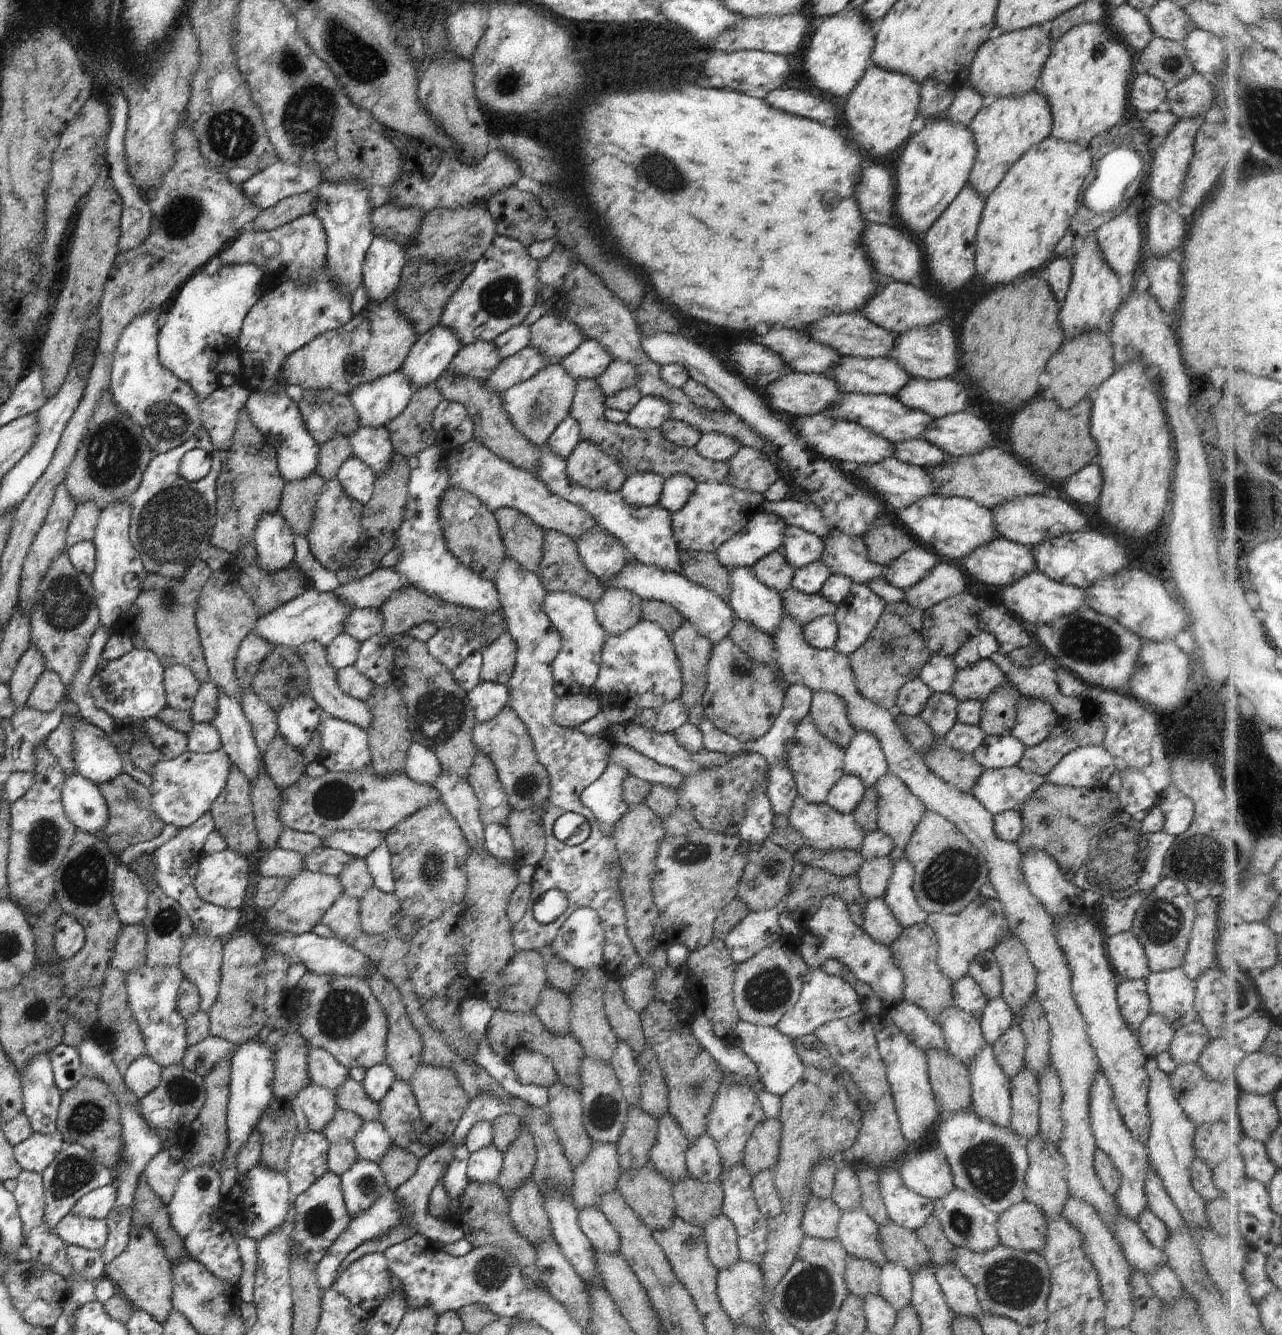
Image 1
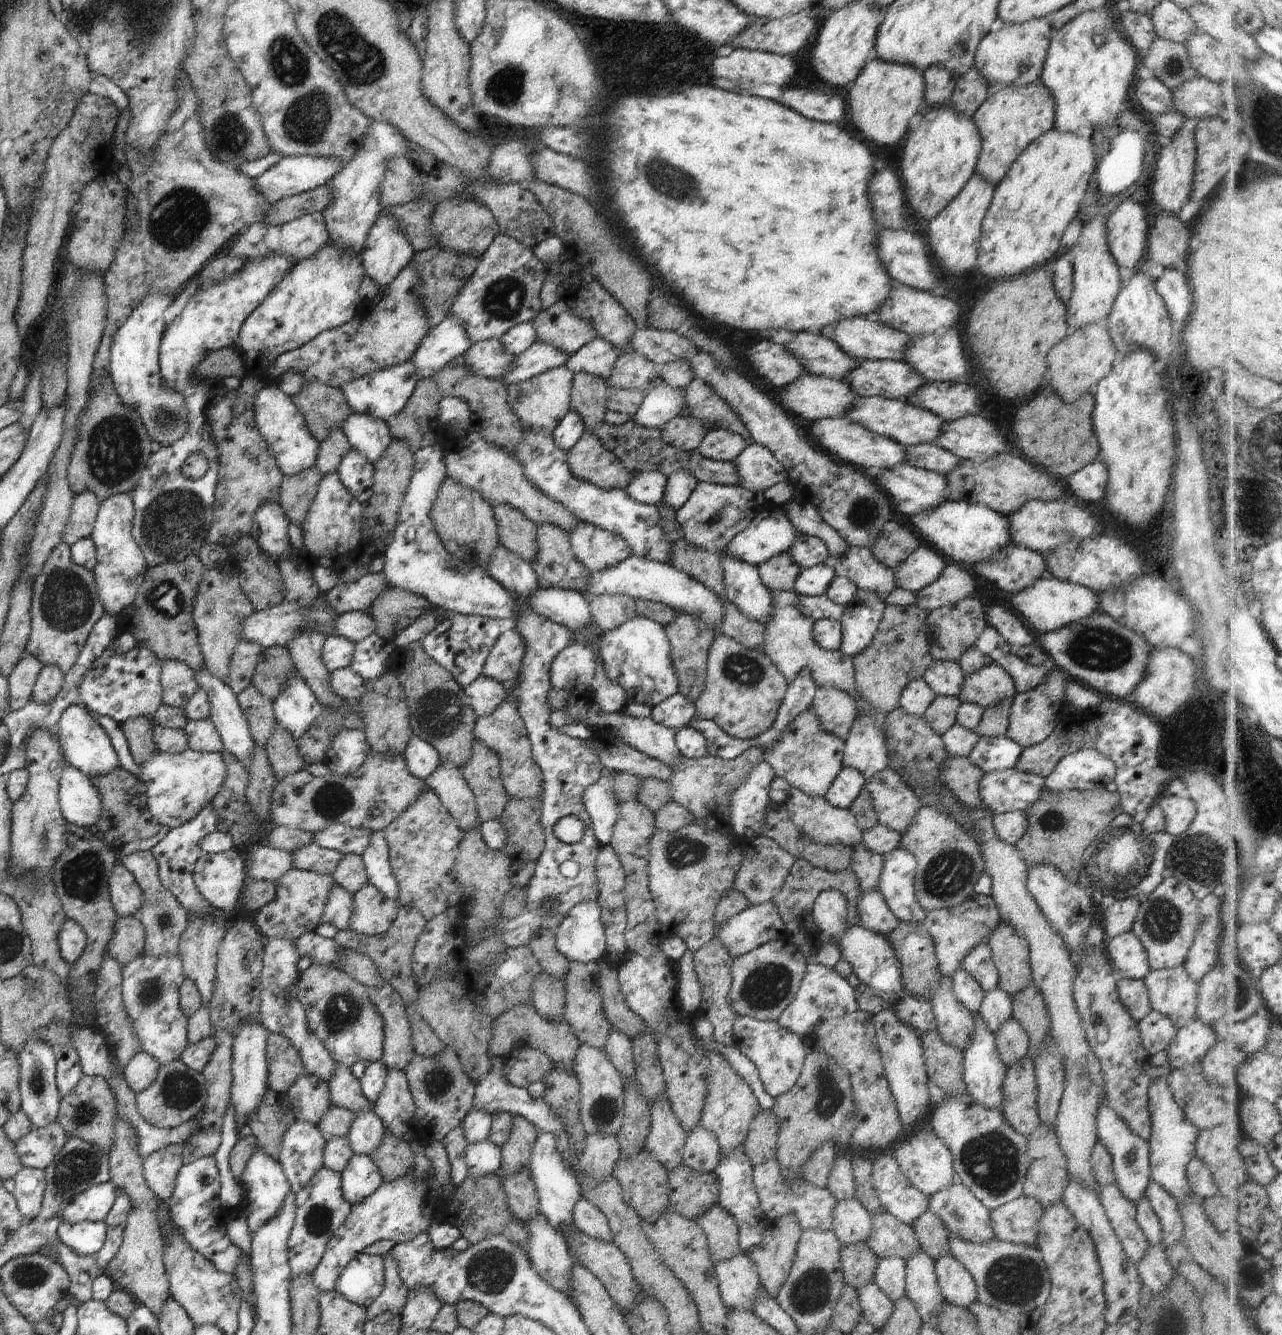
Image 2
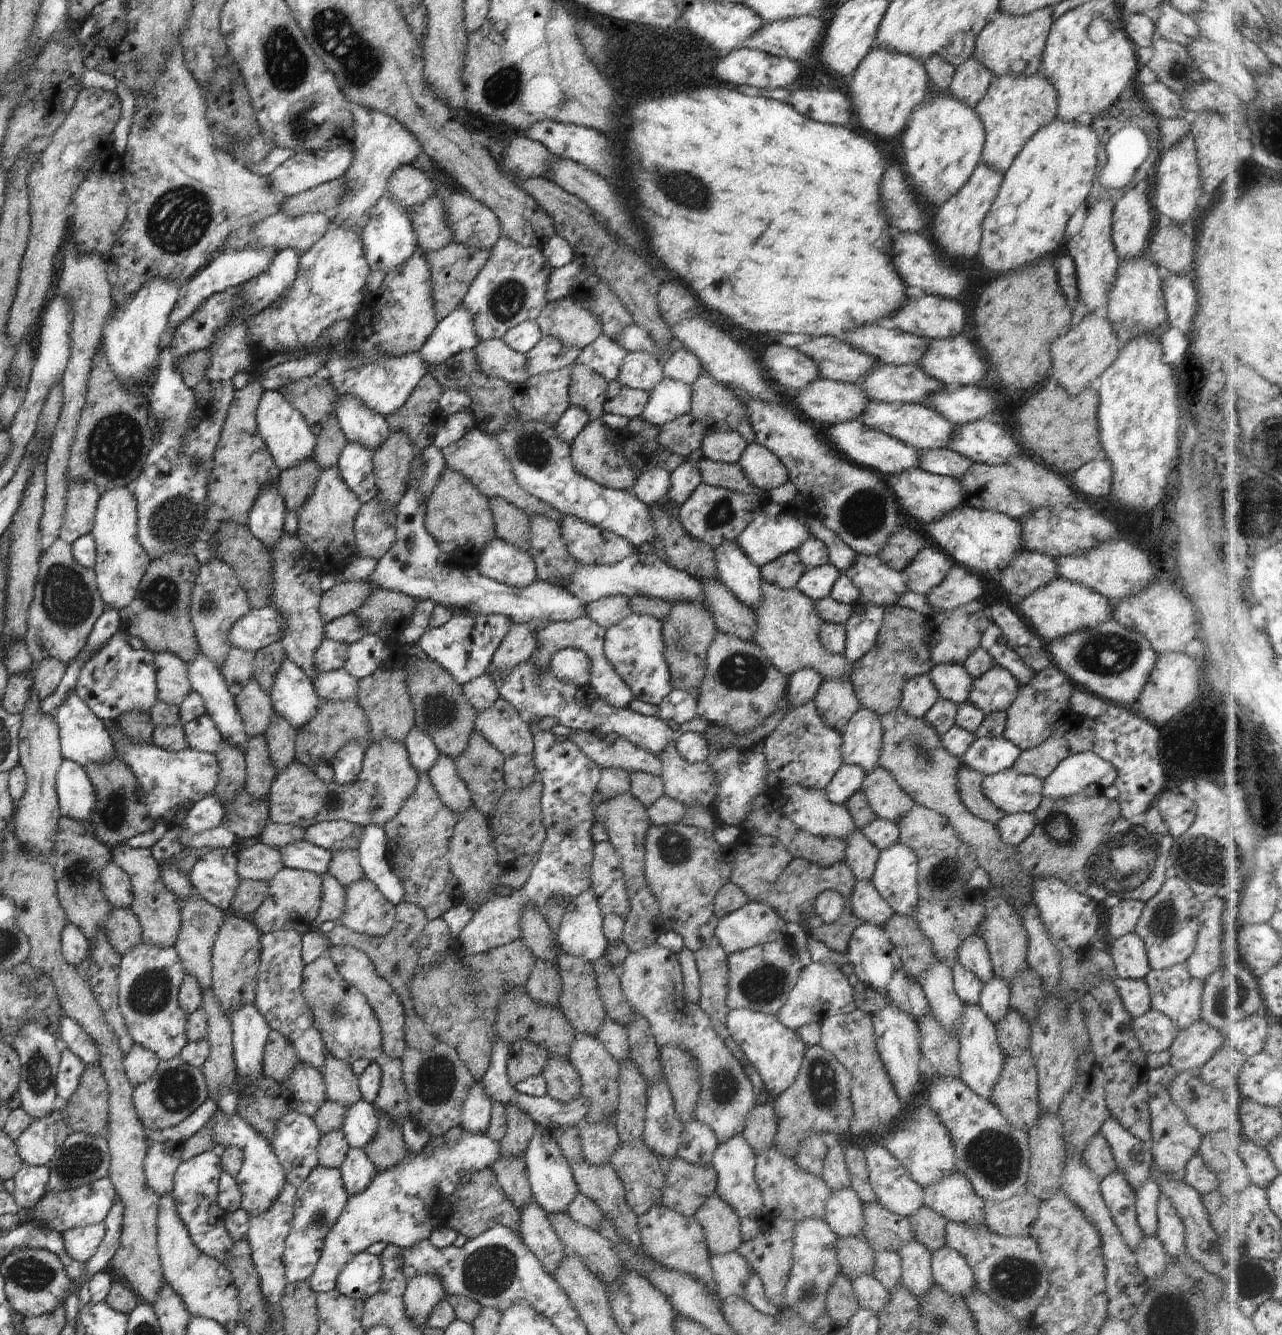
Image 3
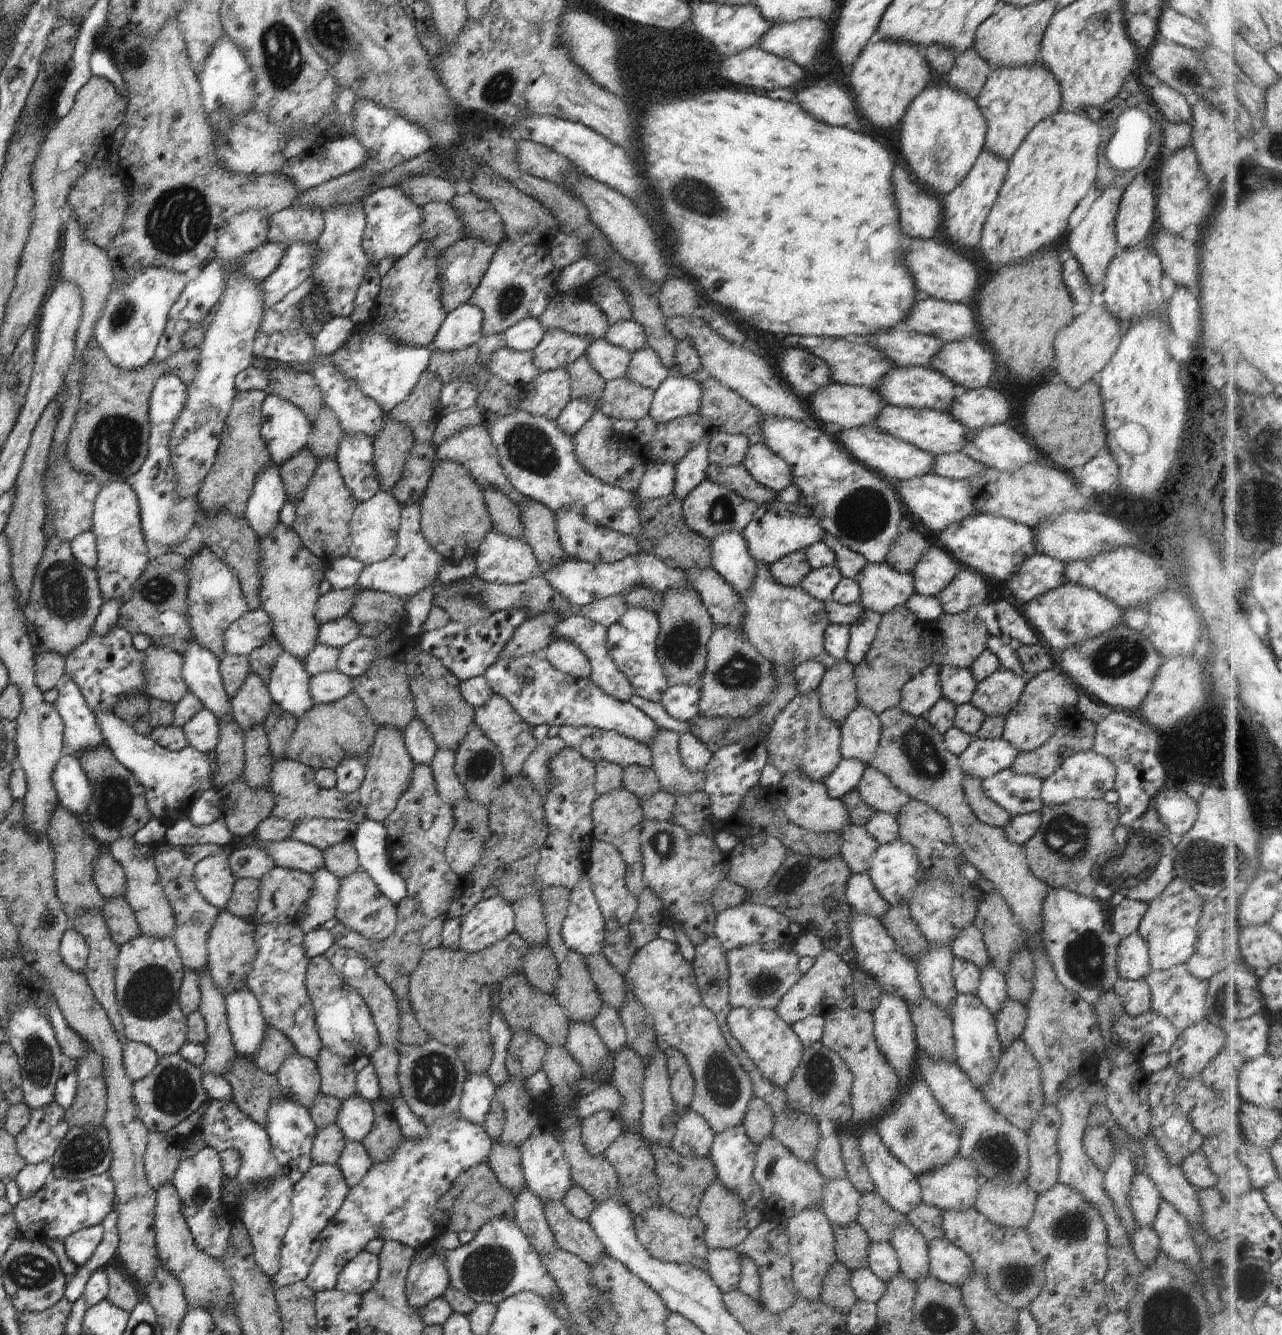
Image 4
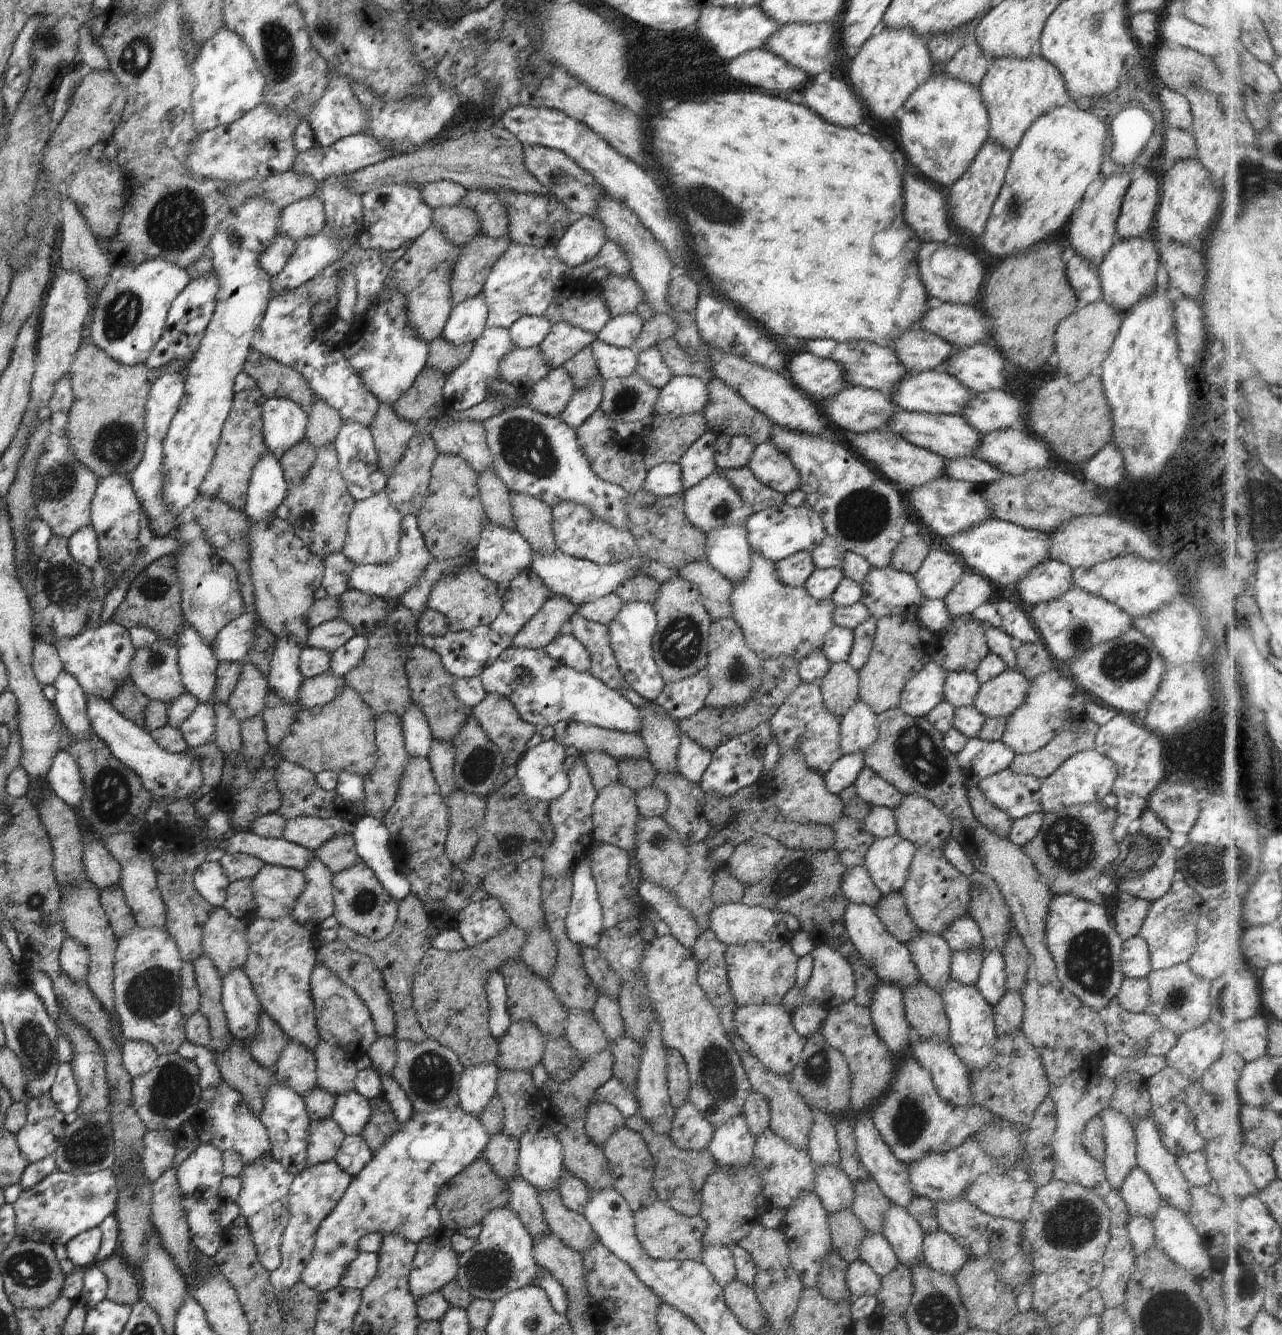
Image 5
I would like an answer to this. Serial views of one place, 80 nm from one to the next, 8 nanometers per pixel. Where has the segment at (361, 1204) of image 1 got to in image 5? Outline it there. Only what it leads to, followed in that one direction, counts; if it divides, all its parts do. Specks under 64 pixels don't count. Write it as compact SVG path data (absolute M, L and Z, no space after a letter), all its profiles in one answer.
M350 1135L345 1136L342 1141L335 1161L344 1172L355 1177L372 1160L372 1157L373 1154L362 1137Z

